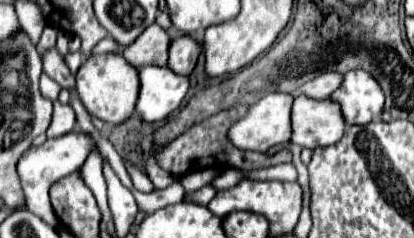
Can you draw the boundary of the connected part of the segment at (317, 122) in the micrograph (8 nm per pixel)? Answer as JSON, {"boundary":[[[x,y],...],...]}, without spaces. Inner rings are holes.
{"boundary":[[[296,97],[292,105],[292,143],[308,149],[316,149],[322,145],[334,145],[342,139],[346,131],[346,123],[342,121],[342,111],[334,107],[328,99],[314,101],[306,97]]]}

